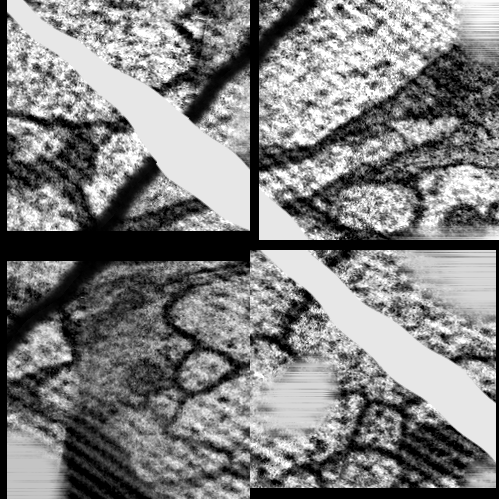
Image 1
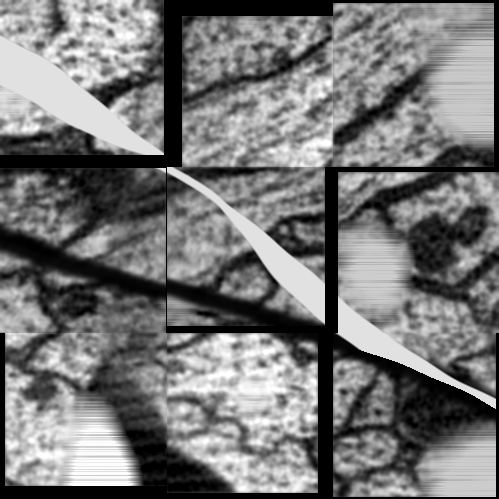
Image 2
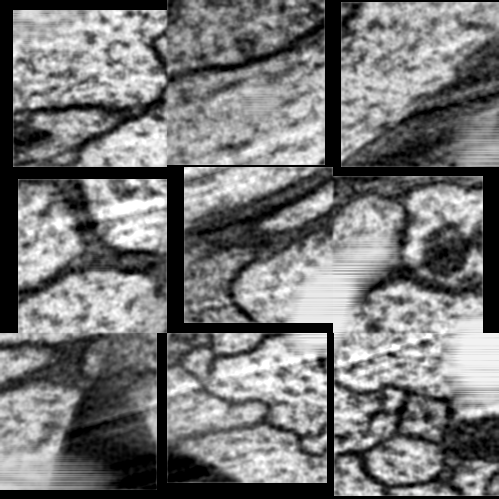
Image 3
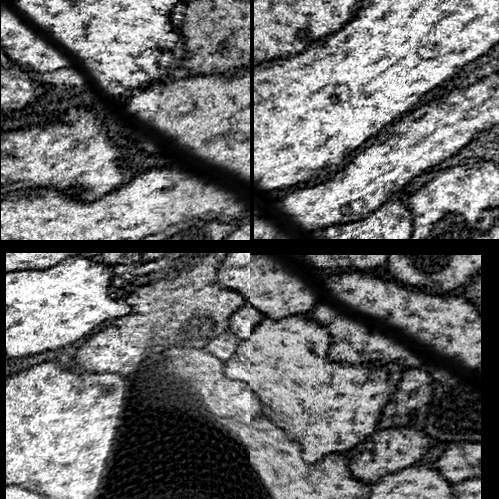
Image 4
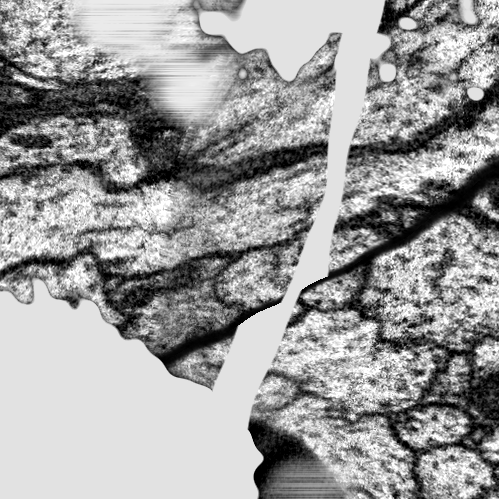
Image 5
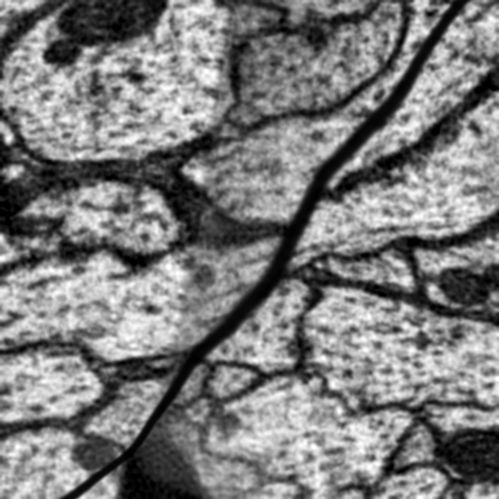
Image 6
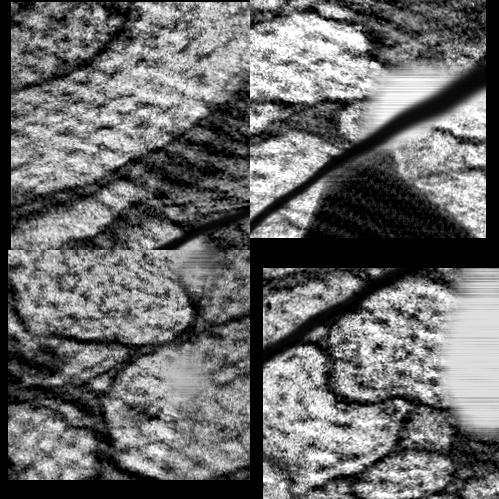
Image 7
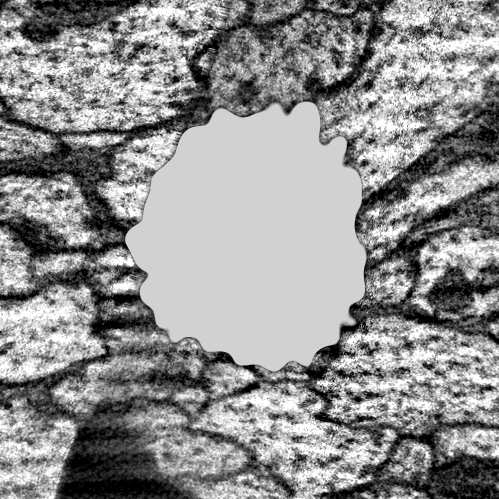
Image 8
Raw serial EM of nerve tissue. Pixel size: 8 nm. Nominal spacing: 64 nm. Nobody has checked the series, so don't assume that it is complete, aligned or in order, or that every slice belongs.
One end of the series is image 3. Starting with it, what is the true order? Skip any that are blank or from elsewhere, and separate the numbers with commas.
3, 7, 1, 8, 4, 5, 2, 6

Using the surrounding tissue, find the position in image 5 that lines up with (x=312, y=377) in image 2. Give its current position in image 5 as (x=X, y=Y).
(x=395, y=359)

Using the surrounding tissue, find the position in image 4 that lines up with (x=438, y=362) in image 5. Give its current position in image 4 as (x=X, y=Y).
(x=387, y=381)

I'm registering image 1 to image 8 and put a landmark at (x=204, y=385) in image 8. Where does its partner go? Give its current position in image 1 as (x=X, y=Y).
(x=172, y=384)

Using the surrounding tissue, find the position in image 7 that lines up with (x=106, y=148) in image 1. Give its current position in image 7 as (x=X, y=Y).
(x=137, y=367)

